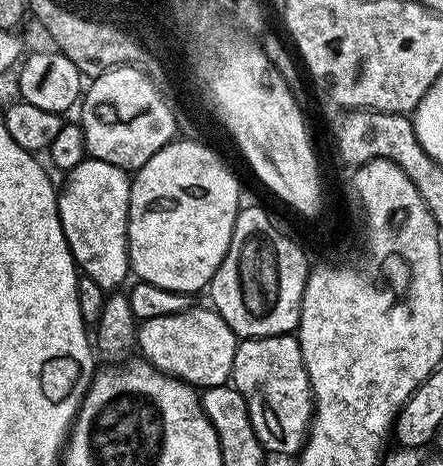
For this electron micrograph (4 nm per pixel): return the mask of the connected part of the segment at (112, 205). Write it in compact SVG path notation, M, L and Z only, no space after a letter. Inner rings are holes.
M89 156L82 159L76 168L65 175L66 183L58 190L58 215L62 231L66 237L68 248L72 252L75 263L85 277L96 280L100 288L114 292L131 273L130 248L126 245L126 229L130 215L130 183L131 175L125 170L116 168L116 164L108 164L104 160L96 160Z

